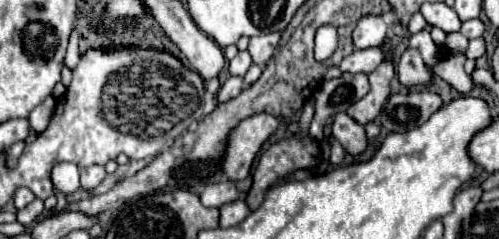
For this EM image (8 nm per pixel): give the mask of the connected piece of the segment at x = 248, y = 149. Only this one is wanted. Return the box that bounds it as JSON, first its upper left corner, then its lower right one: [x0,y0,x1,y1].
[222,113,280,179]

